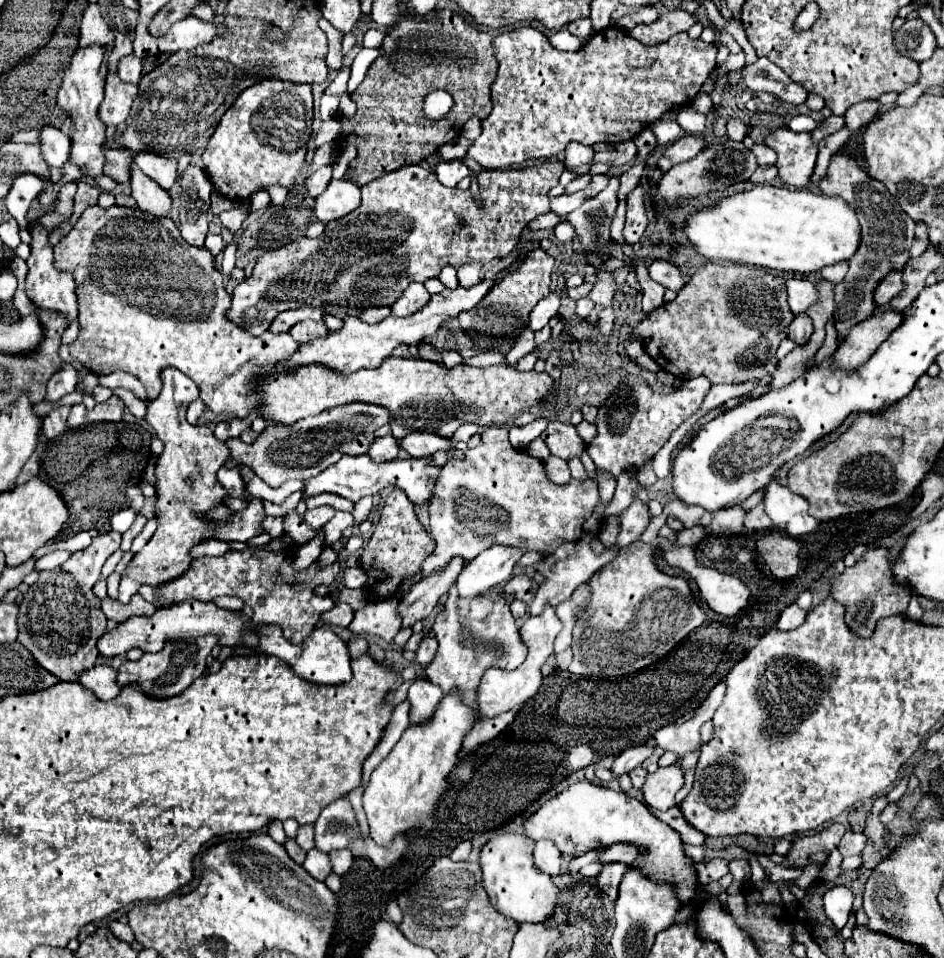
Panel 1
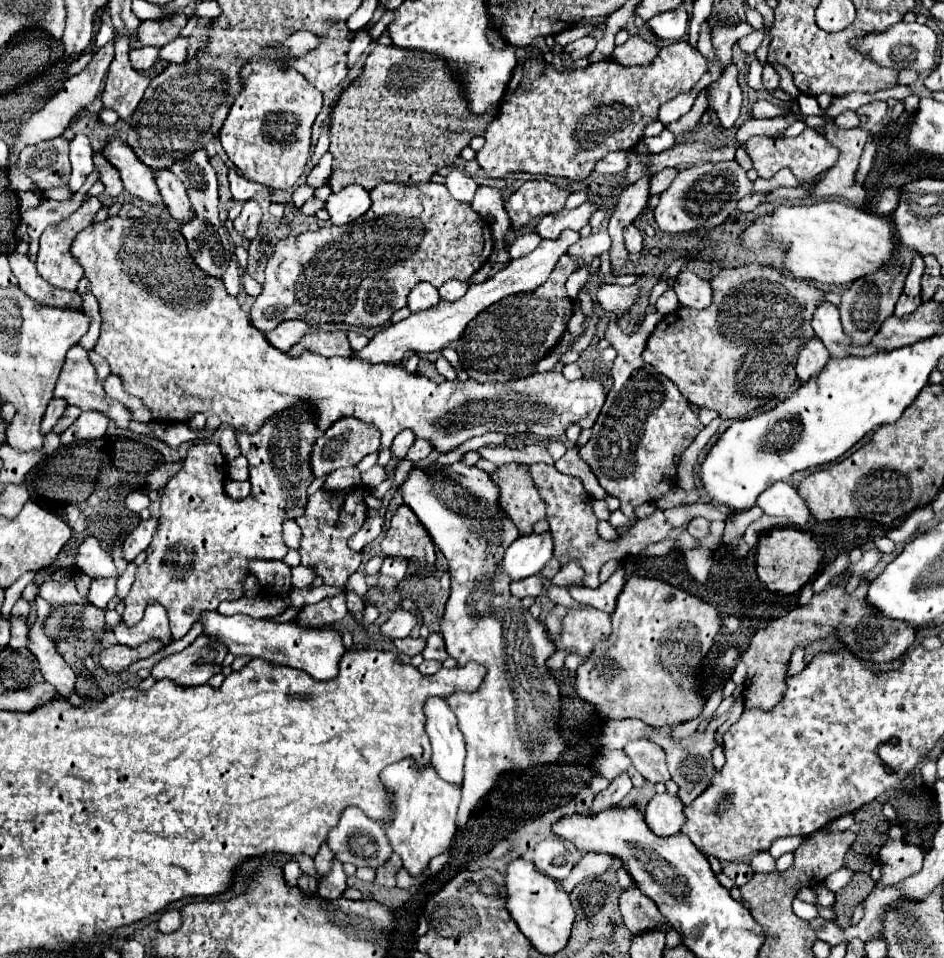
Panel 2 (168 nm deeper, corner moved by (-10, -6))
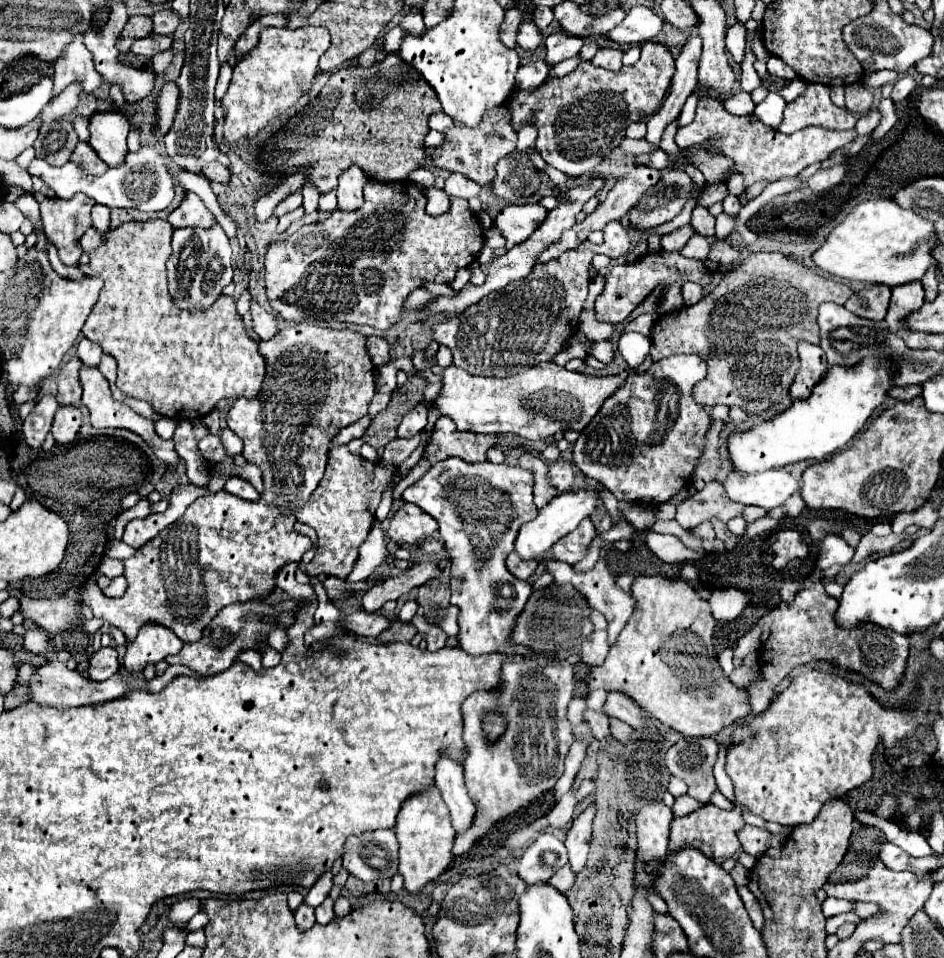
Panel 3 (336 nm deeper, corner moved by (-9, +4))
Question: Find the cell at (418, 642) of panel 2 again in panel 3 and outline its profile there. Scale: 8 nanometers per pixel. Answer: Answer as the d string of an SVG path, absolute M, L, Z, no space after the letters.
M394 622L388 630L384 630L378 640L380 642L410 642L416 634L416 628L412 624L406 624L406 622Z

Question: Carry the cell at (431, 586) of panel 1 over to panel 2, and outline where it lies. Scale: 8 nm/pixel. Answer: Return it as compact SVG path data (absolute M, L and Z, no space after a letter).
M399 608L399 610L395 610L391 614L391 618L385 624L381 624L379 634L385 636L385 638L391 638L391 640L395 640L395 638L407 638L409 632L413 630L413 626L417 626L415 614Z

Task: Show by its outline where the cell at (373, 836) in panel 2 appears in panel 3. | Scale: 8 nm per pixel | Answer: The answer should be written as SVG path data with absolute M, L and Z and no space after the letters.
M372 830L360 836L348 836L342 854L344 868L364 882L376 878L392 878L398 872L398 840L392 830Z

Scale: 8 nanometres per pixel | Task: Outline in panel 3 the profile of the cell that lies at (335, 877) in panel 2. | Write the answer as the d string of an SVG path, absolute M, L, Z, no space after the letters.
M328 896L318 908L316 908L316 922L326 924L334 918L334 900Z

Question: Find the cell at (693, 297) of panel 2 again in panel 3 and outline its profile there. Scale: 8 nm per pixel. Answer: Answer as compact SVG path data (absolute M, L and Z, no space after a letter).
M686 282L682 286L682 296L684 296L684 304L692 306L692 304L702 300L702 286L696 282Z

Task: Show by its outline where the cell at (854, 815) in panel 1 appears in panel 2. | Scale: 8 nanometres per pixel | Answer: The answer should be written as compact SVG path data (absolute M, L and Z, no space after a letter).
M873 800L871 806L861 806L853 812L855 822L861 826L849 854L845 856L845 868L853 872L869 874L871 868L879 862L879 850L887 842L889 822L881 814L881 802Z

